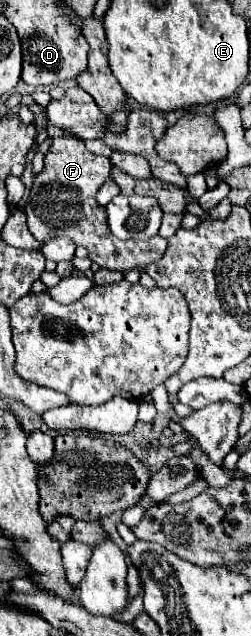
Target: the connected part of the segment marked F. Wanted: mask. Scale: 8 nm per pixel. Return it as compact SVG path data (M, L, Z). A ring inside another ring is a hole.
M59 136L53 138L43 164L45 164L43 170L35 174L33 188L25 204L29 232L39 242L49 242L61 236L71 238L77 246L87 248L89 258L97 266L119 272L147 268L165 254L169 240L163 236L155 236L147 242L137 242L137 240L119 240L111 234L107 224L107 212L95 200L101 184L111 176L113 164L109 158L95 156L85 148L81 140Z

